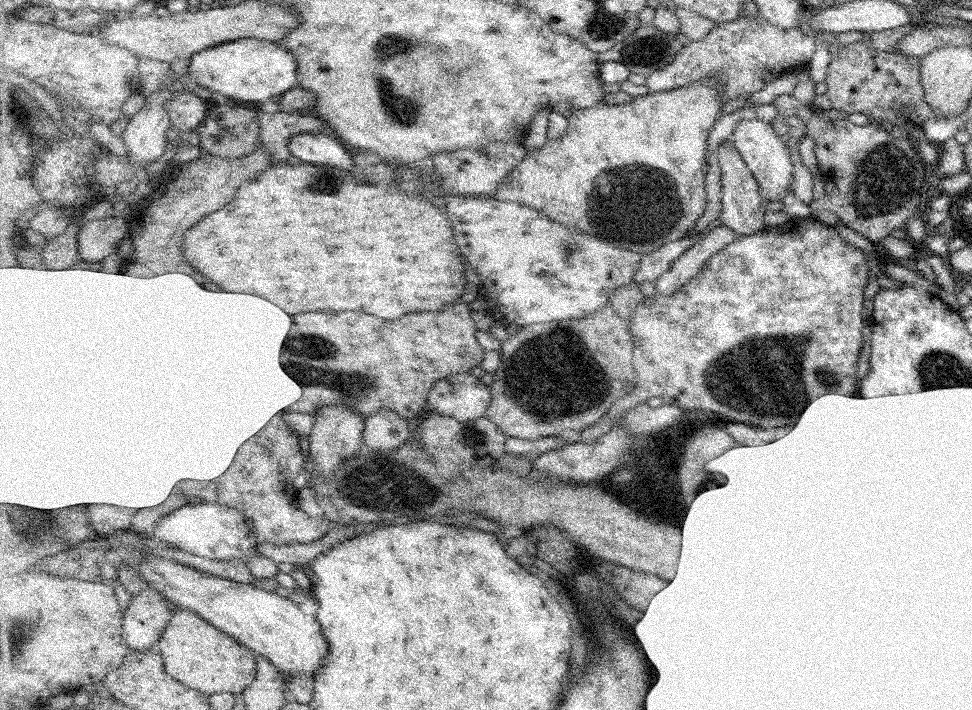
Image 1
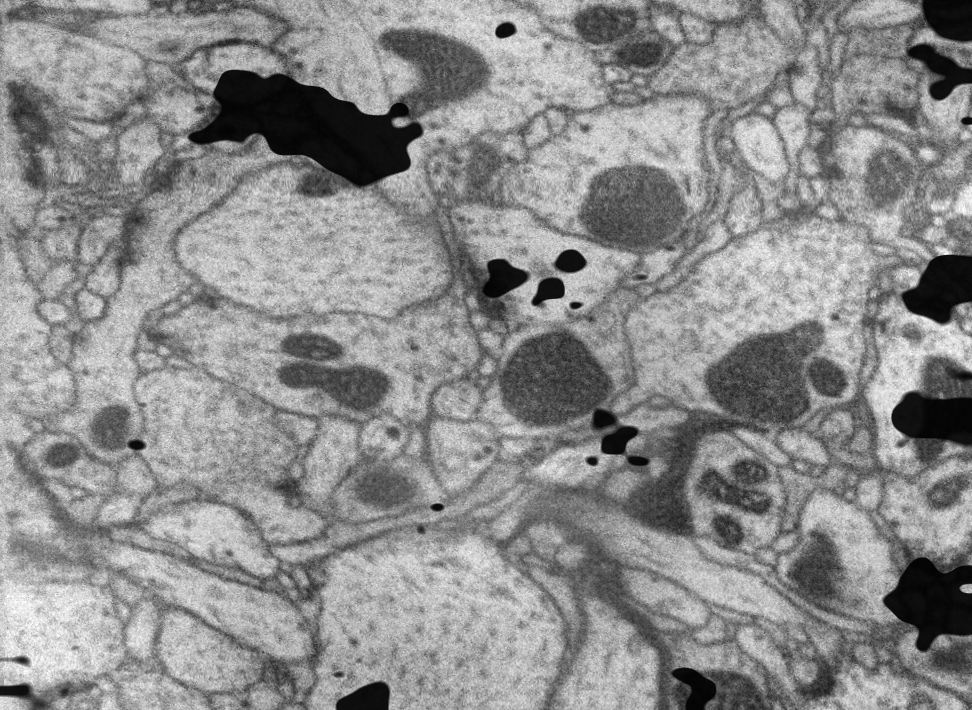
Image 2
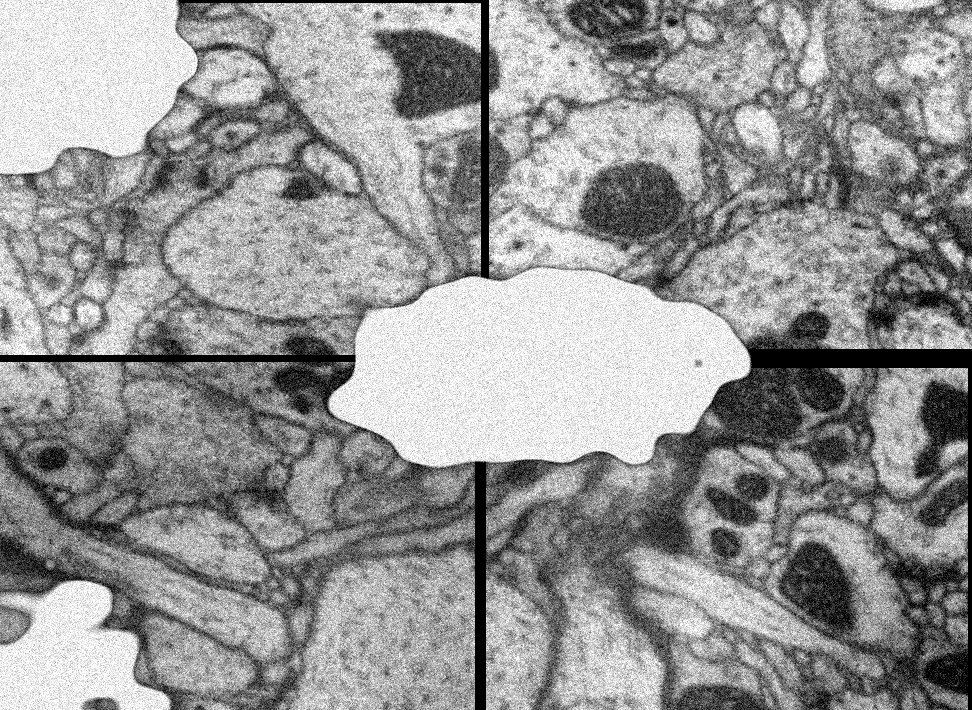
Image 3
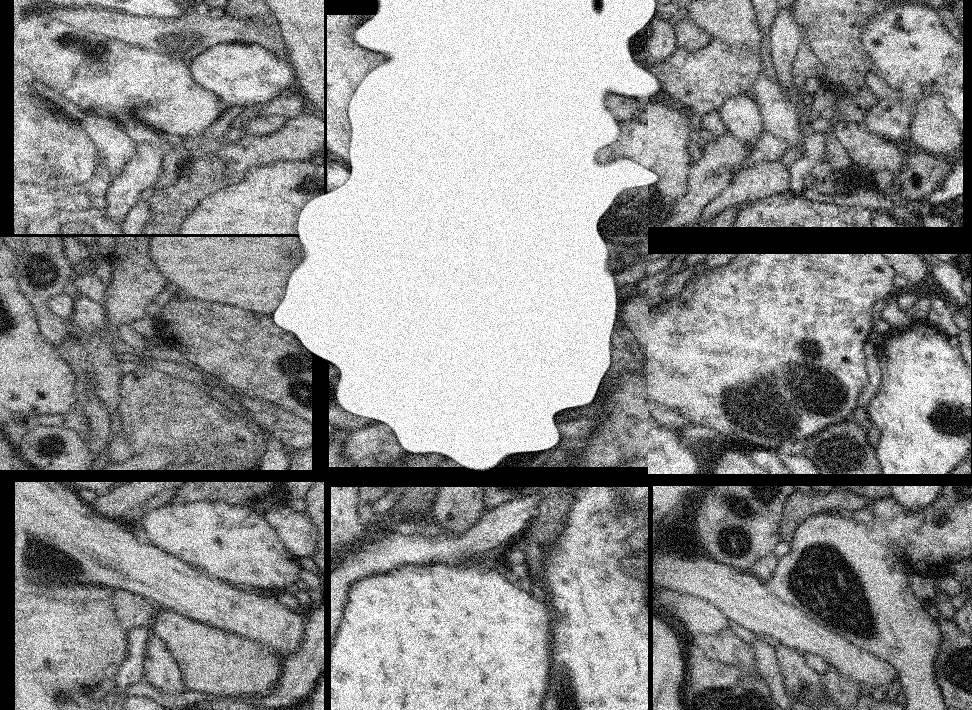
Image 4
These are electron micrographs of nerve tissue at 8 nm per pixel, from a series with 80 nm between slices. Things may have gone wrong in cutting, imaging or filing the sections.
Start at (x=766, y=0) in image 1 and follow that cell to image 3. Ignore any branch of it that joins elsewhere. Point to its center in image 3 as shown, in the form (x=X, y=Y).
(x=792, y=27)

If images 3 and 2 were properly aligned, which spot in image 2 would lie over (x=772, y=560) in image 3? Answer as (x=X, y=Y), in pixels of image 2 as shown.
(x=777, y=547)

